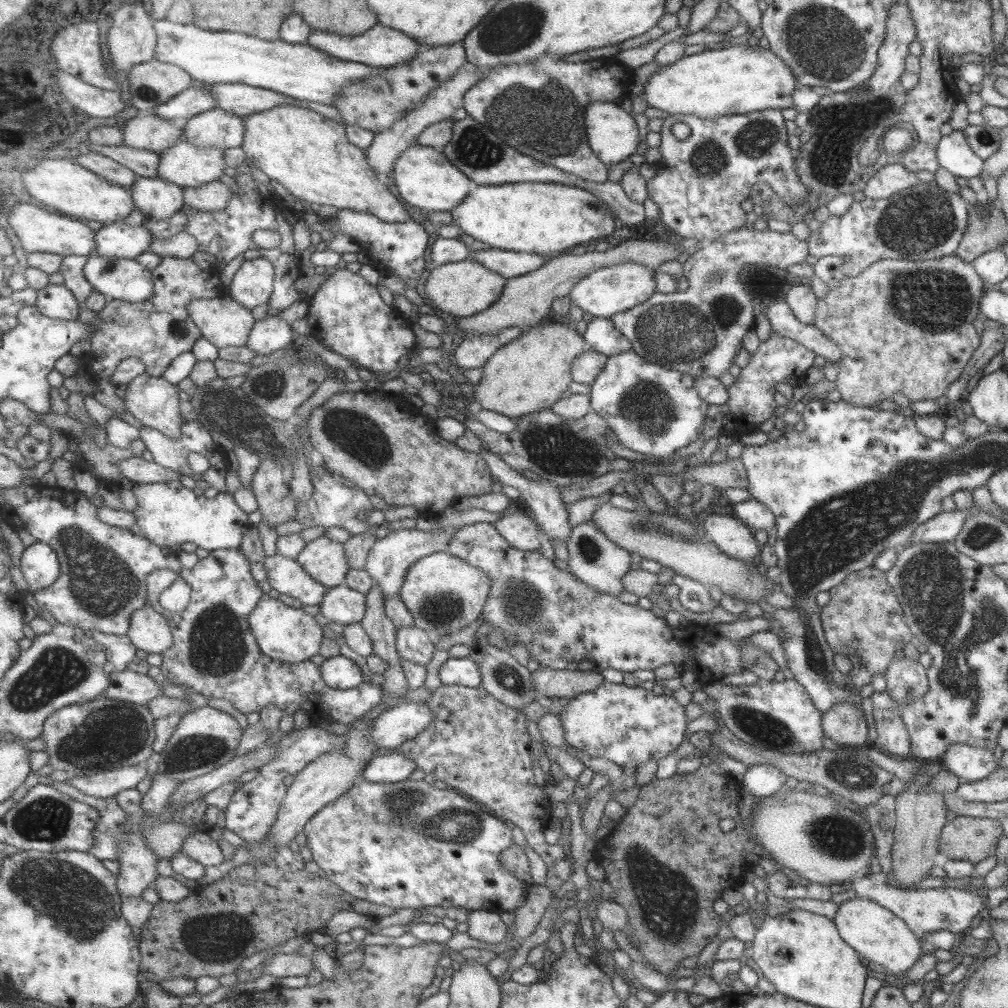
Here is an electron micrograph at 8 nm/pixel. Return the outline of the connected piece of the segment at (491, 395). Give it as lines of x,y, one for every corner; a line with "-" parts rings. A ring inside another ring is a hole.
555,317
548,319
546,324
525,331
517,340
497,351
487,361
480,383
474,386
474,399
480,408
503,414
511,419
552,409
561,400
561,396
569,391
571,382
574,382
572,369
575,359
587,349
586,341
575,328
561,319

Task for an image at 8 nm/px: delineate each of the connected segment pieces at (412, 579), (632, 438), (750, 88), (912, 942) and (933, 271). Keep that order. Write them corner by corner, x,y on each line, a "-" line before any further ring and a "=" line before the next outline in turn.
443,551
424,556
411,566
404,576
399,595
413,614
414,626
425,630
436,643
443,636
467,628
479,620
491,590
492,580
484,570
=
632,349
608,357
601,373
590,385
588,394
591,412
607,423
609,431
617,437
617,443
645,457
653,457
657,463
698,440
708,408
707,402
703,402
693,388
693,377
649,363
=
745,43
720,48
711,46
695,54
683,55
647,78
642,98
647,107
663,110
668,116
692,114
697,118
717,118
792,107
790,94
796,86
795,77
775,54
=
851,895
850,900
839,905
832,922
843,942
858,952
865,962
875,962
887,973
904,973
923,954
920,941
912,930
907,929
903,920
871,900
=
954,254
951,256
943,256
941,258
927,260
893,260
883,259
870,264
865,270
862,270
853,278
844,277
841,284
837,288
832,288
824,297
817,301
815,309
814,321
811,325
818,328
826,337
829,337
841,351
841,360
838,364
838,372
835,383
835,390
841,396
845,404
853,404
857,408
876,408
878,404
885,400
893,400
898,396
905,396
909,402
917,402
917,400
929,400
933,402
940,396
943,396
949,388
951,382
959,379
967,361
971,360
971,355
977,345
980,343
980,333
975,331
973,320
979,313
979,299
982,297
983,289
986,284
979,278
974,271
971,263
963,262

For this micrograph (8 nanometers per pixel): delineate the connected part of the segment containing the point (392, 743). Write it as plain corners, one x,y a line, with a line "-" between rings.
427,702
398,703
378,715
370,739
378,746
378,750
397,749
426,731
434,718
434,710

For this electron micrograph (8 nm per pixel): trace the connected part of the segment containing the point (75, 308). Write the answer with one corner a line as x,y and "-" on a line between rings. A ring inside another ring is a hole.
50,284
37,292
35,304
45,316
63,320
75,320
81,311
74,292
64,284

